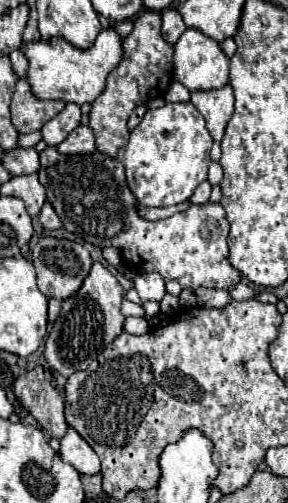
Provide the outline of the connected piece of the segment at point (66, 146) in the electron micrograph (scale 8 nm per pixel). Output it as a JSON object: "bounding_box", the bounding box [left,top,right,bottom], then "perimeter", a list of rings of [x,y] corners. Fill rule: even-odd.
{"bounding_box":[58,126,96,154],"perimeter":[[[78,126],[58,146],[60,154],[92,154],[96,150],[96,138],[90,126]]]}

